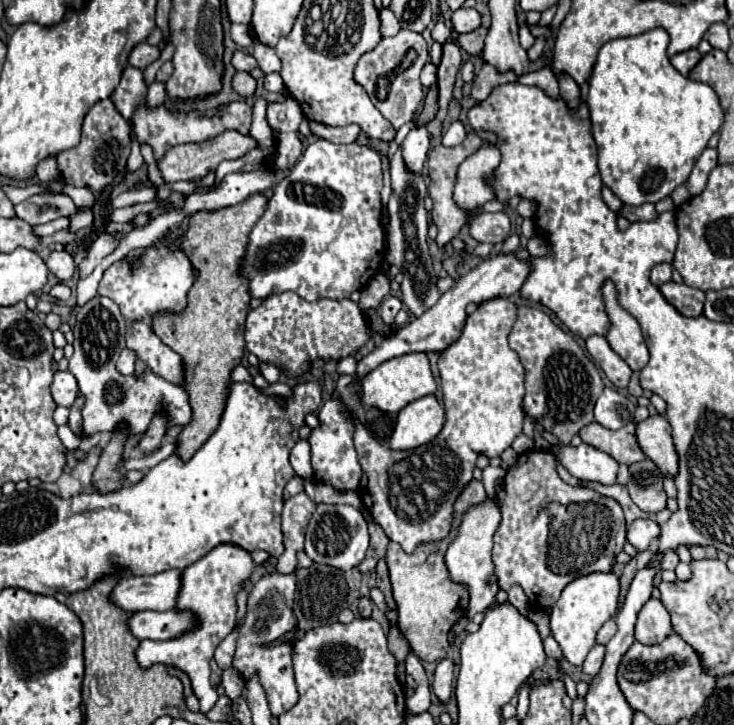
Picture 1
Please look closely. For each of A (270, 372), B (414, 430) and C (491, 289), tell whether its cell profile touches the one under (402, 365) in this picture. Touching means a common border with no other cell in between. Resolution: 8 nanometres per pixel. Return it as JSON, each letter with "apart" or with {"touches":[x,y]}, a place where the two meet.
{"A":"apart","B":{"touches":[414,400]},"C":{"touches":[392,358]}}

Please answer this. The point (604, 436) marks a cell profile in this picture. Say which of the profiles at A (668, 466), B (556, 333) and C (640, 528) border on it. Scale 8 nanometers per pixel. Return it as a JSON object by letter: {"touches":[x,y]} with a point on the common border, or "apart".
{"A":{"touches":[637,442]},"B":{"touches":[584,426]},"C":"apart"}

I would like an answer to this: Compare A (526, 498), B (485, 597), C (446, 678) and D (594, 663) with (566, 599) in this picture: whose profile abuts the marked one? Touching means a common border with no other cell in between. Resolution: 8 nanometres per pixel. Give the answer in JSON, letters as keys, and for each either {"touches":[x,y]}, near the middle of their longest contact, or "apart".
{"A":{"touches":[573,580]},"B":"apart","C":"apart","D":{"touches":[587,654]}}

